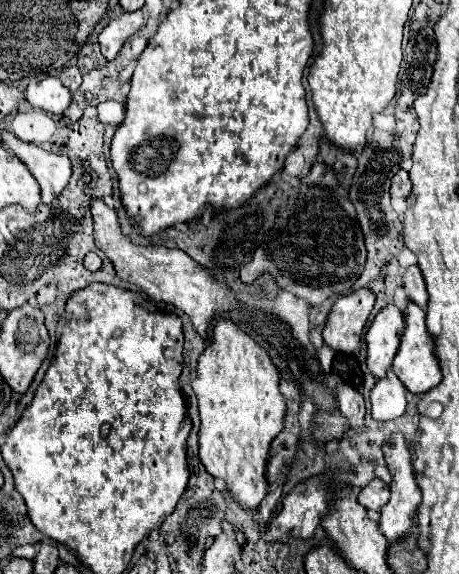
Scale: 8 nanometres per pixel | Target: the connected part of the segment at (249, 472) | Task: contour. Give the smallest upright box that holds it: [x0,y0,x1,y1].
[192,320,286,512]

